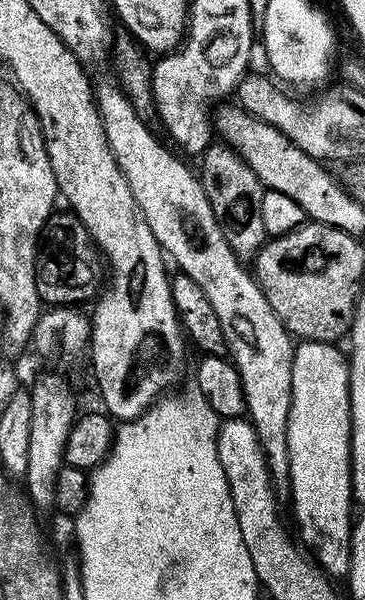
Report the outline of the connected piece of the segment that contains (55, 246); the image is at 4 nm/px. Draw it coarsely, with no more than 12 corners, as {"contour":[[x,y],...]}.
{"contour":[[72,210],[41,230],[42,304],[85,305],[107,279],[102,253]]}

